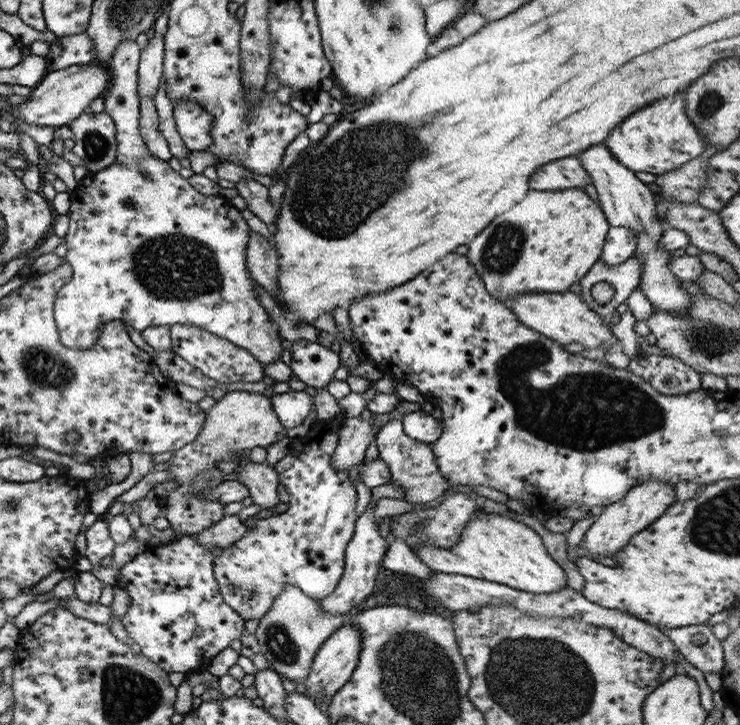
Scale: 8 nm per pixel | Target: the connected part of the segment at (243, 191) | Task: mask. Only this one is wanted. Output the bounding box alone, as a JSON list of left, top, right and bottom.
[235,179,278,230]

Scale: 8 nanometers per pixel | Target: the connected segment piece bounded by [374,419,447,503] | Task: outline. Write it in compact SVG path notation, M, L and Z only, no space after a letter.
M400 419L389 420L380 426L374 440L378 457L387 465L389 474L391 474L391 484L401 488L405 502L426 503L445 491L447 484L445 478L437 470L435 455L430 444L408 438L403 432Z

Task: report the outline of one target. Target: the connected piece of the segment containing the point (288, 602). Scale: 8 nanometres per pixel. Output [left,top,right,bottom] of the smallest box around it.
[254,584,345,683]

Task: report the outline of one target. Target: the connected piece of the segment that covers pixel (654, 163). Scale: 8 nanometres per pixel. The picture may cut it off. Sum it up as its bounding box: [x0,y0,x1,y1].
[603,90,707,176]

